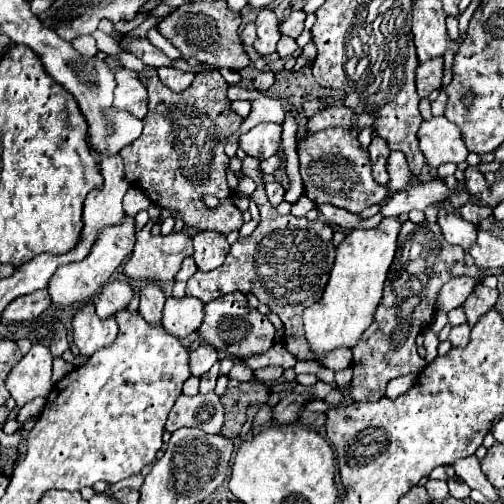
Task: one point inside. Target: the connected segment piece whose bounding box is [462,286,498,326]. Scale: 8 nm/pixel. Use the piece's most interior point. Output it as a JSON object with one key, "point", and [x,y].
{"point":[480,301]}

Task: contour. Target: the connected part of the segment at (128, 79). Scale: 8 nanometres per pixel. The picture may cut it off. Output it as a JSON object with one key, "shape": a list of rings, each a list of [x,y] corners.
{"shape":[[[120,68],[116,70],[116,90],[114,90],[114,104],[116,110],[126,110],[136,118],[144,118],[148,110],[148,94],[144,84],[138,80],[134,70]]]}

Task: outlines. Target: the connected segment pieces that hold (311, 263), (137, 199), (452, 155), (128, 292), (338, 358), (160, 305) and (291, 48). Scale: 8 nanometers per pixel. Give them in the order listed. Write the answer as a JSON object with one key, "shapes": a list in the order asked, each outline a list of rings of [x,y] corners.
{"shapes":[[[[246,156],[242,162],[242,170],[244,174],[256,180],[256,192],[252,194],[252,200],[260,208],[260,224],[250,236],[238,238],[231,245],[226,262],[218,270],[212,272],[198,270],[188,280],[186,296],[196,296],[202,302],[210,302],[234,290],[240,290],[244,294],[254,292],[258,300],[270,306],[284,322],[286,328],[284,344],[288,352],[294,354],[298,360],[310,360],[312,354],[308,354],[308,342],[304,338],[302,312],[304,308],[312,306],[312,302],[320,300],[320,294],[324,292],[324,286],[328,282],[328,274],[332,270],[334,250],[336,250],[332,244],[334,232],[322,220],[308,222],[306,218],[296,218],[292,214],[280,216],[266,198],[266,190],[264,190],[266,182],[262,178],[264,174],[260,170],[260,158]]],[[[130,186],[130,190],[124,196],[124,212],[134,218],[138,212],[146,210],[148,206],[150,206],[150,198],[146,196],[146,192],[140,190],[138,186]]],[[[444,116],[422,122],[418,140],[420,140],[420,150],[432,168],[438,168],[440,164],[446,164],[446,162],[460,164],[468,156],[468,150],[458,126],[446,120]]],[[[114,280],[114,282],[106,284],[96,300],[98,318],[102,318],[102,320],[112,318],[116,312],[120,312],[128,306],[132,296],[134,296],[134,290],[124,280]]],[[[338,348],[333,350],[324,359],[324,366],[333,371],[343,370],[353,364],[352,351],[349,348]]],[[[144,284],[140,290],[140,314],[152,326],[162,326],[162,310],[164,310],[164,292],[156,284]]],[[[282,36],[282,38],[280,38],[280,42],[278,42],[278,54],[280,54],[282,58],[292,56],[296,50],[298,50],[298,44],[296,44],[294,38],[288,38],[288,36]]]]}

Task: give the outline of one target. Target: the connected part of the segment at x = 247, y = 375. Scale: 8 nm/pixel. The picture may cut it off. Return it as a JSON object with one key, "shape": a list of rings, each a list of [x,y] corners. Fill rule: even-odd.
{"shape":[[[236,362],[236,364],[234,364],[234,368],[230,370],[230,374],[228,374],[228,376],[230,376],[230,378],[234,378],[234,380],[238,380],[238,382],[246,382],[246,380],[252,380],[254,372],[252,372],[250,368],[246,368],[244,364]]]}

